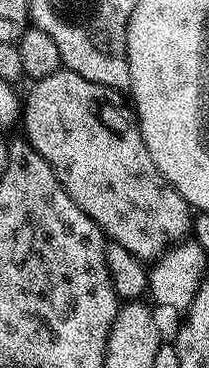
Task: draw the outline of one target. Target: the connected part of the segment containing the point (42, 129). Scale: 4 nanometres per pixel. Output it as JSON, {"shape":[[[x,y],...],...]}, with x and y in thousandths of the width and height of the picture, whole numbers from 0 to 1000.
{"shape":[[[292,185],[273,196],[254,196],[211,212],[172,212],[144,226],[148,247],[134,250],[129,266],[105,280],[100,340],[120,361],[120,383],[196,421],[220,440],[244,448],[254,467],[273,478],[273,489],[311,511],[311,522],[330,522],[330,533],[368,554],[368,565],[388,565],[440,592],[474,617],[488,620],[498,639],[526,655],[589,666],[612,685],[636,685],[636,696],[656,696],[694,717],[718,717],[746,701],[775,696],[813,668],[847,658],[880,655],[919,633],[923,625],[923,573],[895,557],[895,546],[837,519],[828,508],[789,489],[789,478],[770,478],[751,467],[751,446],[732,446],[732,424],[713,424],[713,402],[694,402],[694,380],[675,370],[651,323],[636,318],[632,302],[612,296],[617,277],[574,247],[522,239],[502,228],[464,228],[445,217],[407,217],[407,207],[368,207],[368,196]]]}

